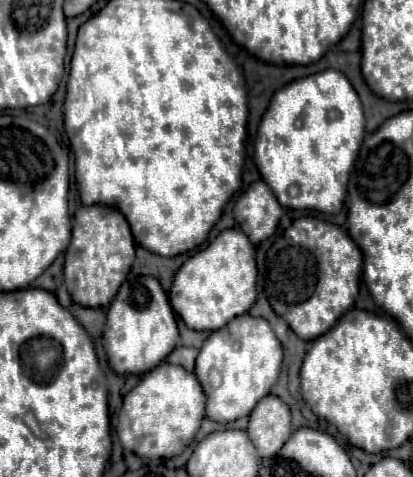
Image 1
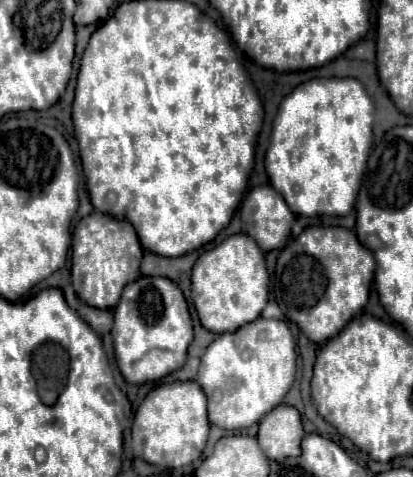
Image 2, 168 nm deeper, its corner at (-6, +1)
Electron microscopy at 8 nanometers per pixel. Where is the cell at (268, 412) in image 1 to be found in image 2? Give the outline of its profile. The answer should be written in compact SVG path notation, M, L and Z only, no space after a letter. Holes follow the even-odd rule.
M279 405L259 423L257 441L263 453L271 461L285 461L287 457L299 455L299 445L303 439L301 415L291 405Z

